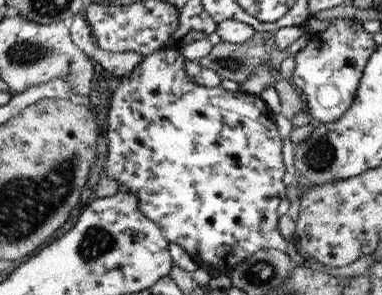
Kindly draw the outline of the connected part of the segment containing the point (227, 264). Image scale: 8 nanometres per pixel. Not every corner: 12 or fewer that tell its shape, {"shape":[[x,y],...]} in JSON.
{"shape":[[161,49],[119,79],[104,174],[229,275],[285,252],[275,114]]}

